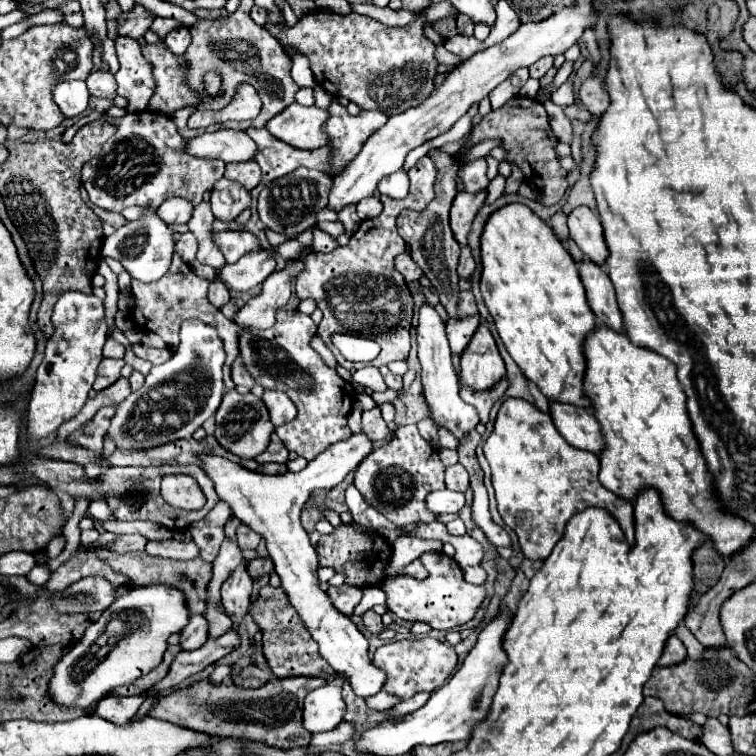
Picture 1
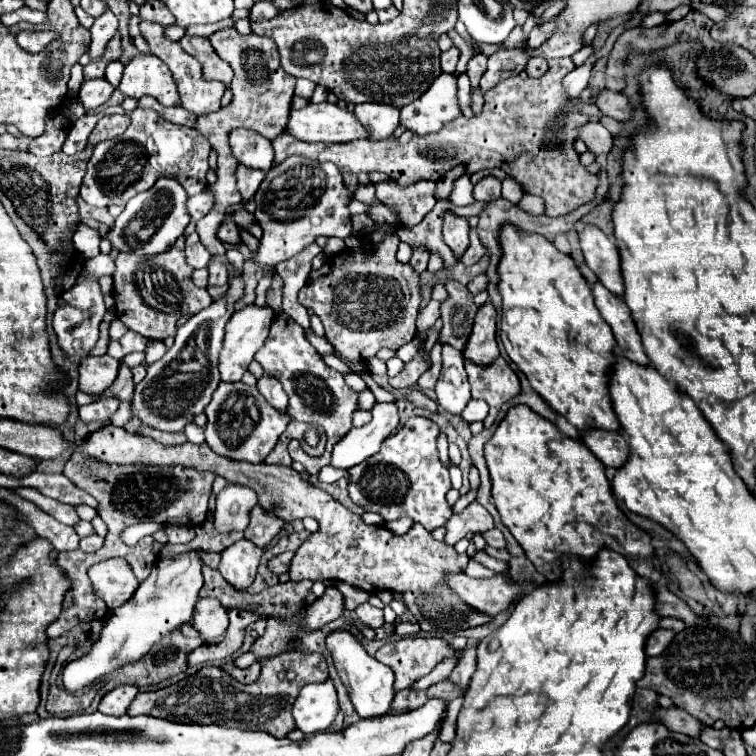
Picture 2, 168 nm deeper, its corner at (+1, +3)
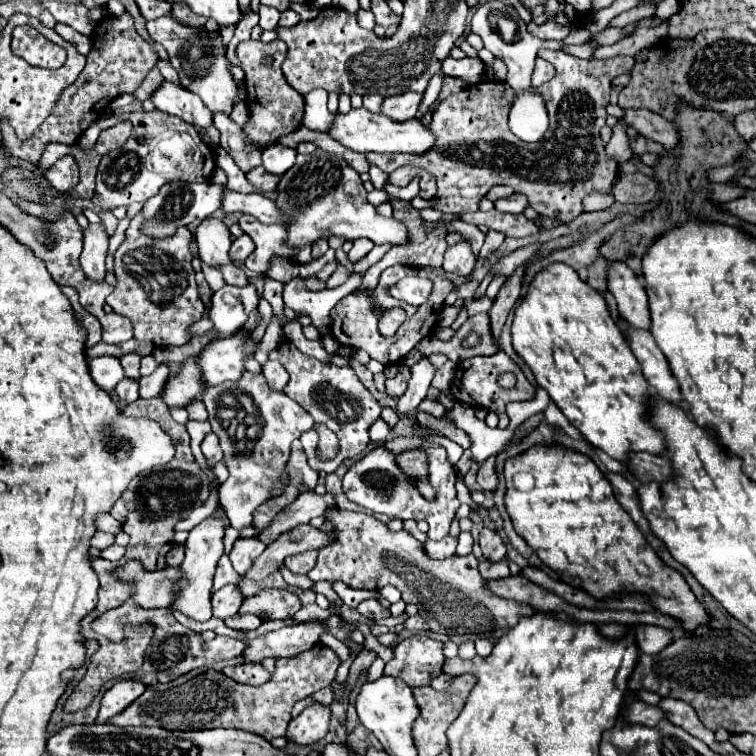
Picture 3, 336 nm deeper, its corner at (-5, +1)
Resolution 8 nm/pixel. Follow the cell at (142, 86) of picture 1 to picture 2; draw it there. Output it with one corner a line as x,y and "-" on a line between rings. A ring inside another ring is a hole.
138,56
126,68
118,88
124,96
152,96
162,106
180,106
178,88
168,66
156,56

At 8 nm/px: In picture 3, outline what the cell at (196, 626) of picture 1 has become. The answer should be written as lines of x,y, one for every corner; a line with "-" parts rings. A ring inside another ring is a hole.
228,584
228,586
220,588
218,592
212,594
212,616
220,618
220,620
232,618
238,612
242,600
244,600
244,596
236,584

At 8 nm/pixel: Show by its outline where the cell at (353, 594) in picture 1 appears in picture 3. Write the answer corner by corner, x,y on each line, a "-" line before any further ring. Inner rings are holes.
324,620
300,622
294,626
284,626
276,632
268,632
246,646
244,650
246,662
260,662
266,656
270,658
298,656
300,652
310,650
314,644
318,644
324,632
326,632

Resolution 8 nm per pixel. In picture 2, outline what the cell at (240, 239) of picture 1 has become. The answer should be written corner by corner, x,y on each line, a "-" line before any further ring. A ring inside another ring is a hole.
230,248
226,258
234,266
234,278
226,294
214,300
208,308
194,314
184,326
178,328
174,346
168,348
168,352
158,362
148,366
146,378
136,386
136,392
132,396
132,410
146,426
164,432
184,430
184,426
192,422
196,414
204,412
206,404
210,404
214,388
218,388
220,382
218,352
222,350
224,326
234,314
234,304
244,296
244,282
242,282
244,258
236,248

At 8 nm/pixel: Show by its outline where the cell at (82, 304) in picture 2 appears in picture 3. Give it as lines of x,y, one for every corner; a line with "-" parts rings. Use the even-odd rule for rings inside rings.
90,224
88,230
84,230
84,250
80,256
80,264
88,280
92,282
104,282
106,278
106,250
108,250
108,234
104,226

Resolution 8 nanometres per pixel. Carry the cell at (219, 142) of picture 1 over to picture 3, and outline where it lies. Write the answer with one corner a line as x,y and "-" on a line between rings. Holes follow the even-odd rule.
270,144
262,150
262,166
276,176
282,176
288,168
292,168
296,160
296,150
294,148
286,148
282,144

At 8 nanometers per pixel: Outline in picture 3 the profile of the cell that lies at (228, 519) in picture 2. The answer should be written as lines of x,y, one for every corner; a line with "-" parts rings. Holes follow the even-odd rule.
244,372
238,382
224,382
208,388
202,402
210,414
208,422
212,424
212,432
220,438
224,452
222,462
230,472
228,480
218,488
220,506
226,510
230,526
244,530
252,526
254,510
278,492
276,486
282,482
280,476
284,476
290,444
300,438
302,432
310,430
314,422
312,416
308,416
300,404
292,402
284,392
270,390
262,374

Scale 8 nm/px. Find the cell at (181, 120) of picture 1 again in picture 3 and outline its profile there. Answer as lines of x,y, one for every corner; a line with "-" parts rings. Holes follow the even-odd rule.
244,40
236,48
240,66
246,72
246,106
250,110
250,120
242,130
256,148
274,144
280,136
286,136
302,126
304,98
288,84
282,74
280,66
284,62
284,54
286,44
280,40
272,40
268,44
260,40
-
296,110
300,110
300,116

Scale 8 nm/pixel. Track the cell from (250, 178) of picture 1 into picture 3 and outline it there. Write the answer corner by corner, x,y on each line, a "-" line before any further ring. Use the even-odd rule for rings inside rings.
262,166
252,168
252,170
246,174
246,178
248,178
248,182
250,182
254,188
258,188
258,190
262,190
262,192
270,192
270,190
274,190
276,184
278,184
278,180
280,180
278,176
268,174

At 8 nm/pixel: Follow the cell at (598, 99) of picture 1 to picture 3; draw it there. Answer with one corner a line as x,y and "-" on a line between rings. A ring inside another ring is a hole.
624,108
622,120
628,126
632,126
638,134
642,134
654,142
660,142
664,148
672,148
678,142
676,128
672,126
672,122
668,122
660,114
650,112
646,108

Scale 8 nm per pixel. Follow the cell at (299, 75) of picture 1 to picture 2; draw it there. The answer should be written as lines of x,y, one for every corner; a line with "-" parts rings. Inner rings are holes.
300,78
300,80
296,82
296,96
302,96
304,100
310,102
310,100
312,100
312,92
314,92
314,88
316,88
314,82

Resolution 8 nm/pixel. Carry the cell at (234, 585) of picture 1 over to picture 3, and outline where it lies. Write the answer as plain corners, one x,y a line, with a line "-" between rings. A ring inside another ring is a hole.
238,538
234,542
234,548
230,552
230,562
234,566
234,570
244,576
250,568
256,556
260,556
264,552
266,544
262,544
258,538

